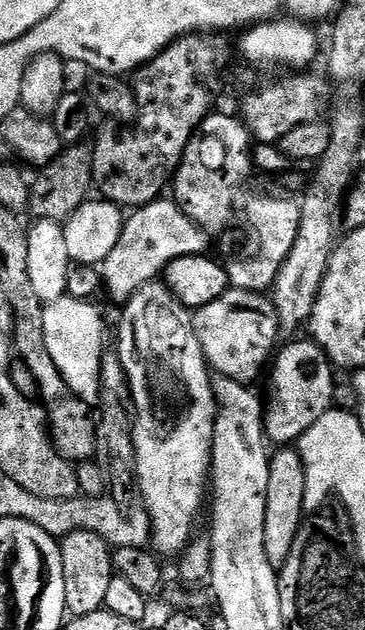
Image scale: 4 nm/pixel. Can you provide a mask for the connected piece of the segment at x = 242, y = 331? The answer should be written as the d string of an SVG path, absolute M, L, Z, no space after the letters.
M228 289L216 301L197 308L193 316L196 337L207 363L217 374L232 377L232 381L254 385L279 350L278 311L273 298L265 294Z

